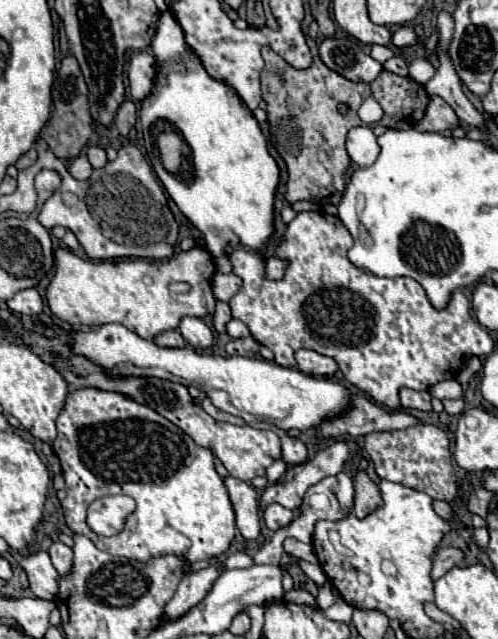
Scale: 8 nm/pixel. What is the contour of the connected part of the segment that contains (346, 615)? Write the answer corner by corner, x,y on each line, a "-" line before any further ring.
339,598
331,608
325,610
325,616
331,618
331,620
339,620
339,622
351,622
351,612
353,612
353,606
349,606
343,598

